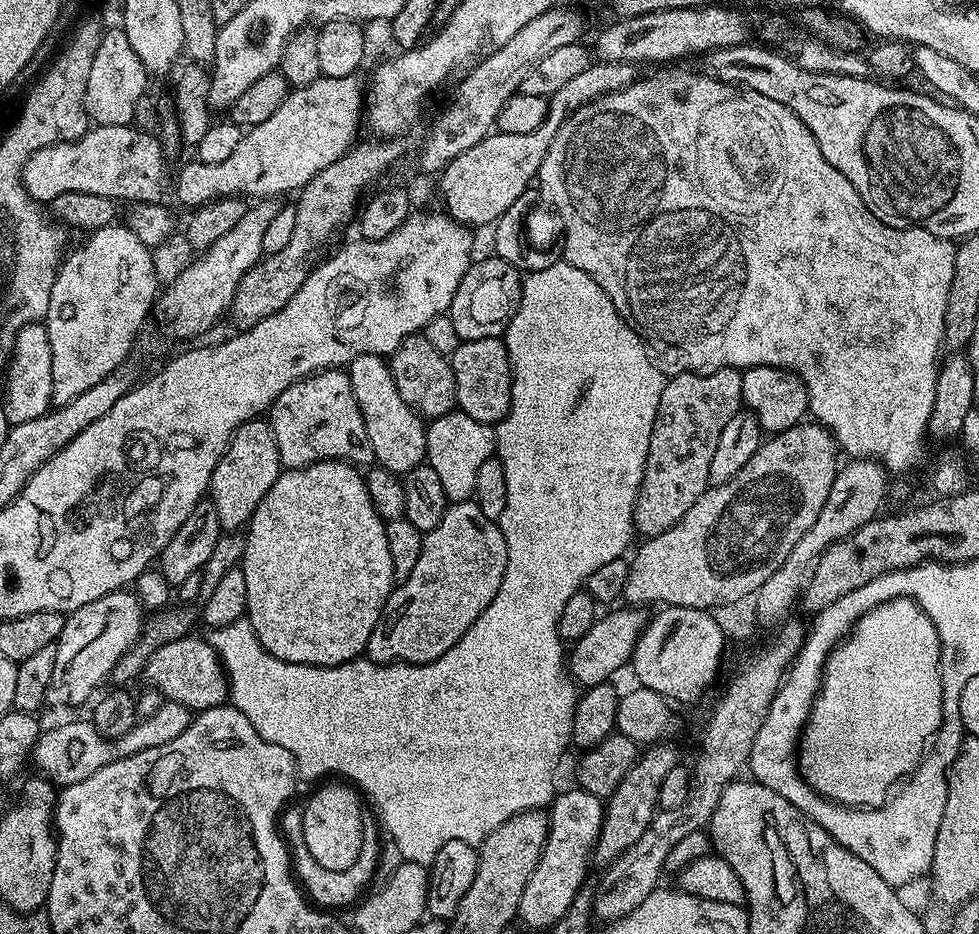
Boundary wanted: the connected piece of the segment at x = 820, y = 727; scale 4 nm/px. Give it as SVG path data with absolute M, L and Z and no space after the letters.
M900 596L897 600L891 600L885 604L879 604L877 608L870 609L861 620L856 621L852 631L836 645L836 649L829 652L828 661L824 667L824 683L820 686L816 701L812 703L812 709L804 724L804 733L800 735L798 745L800 774L819 796L824 796L835 804L843 804L846 808L859 808L861 810L879 808L889 799L893 789L915 772L920 761L926 755L926 749L933 743L936 733L940 731L944 722L944 691L940 677L940 650L940 639L934 622L920 609L915 600Z

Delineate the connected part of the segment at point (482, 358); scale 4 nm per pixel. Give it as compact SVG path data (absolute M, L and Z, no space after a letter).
M478 338L465 340L454 350L451 356L454 382L456 383L456 402L459 411L478 418L483 424L497 425L510 410L510 386L512 385L512 367L509 352L503 339Z

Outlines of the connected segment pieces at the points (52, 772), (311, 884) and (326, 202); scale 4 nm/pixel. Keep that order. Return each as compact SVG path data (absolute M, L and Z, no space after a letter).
M169 700L160 709L150 714L150 718L137 720L129 732L120 739L108 739L92 724L91 719L72 720L69 724L60 724L57 728L41 731L38 742L32 748L31 763L41 777L51 780L53 785L67 786L74 782L82 782L94 774L94 770L102 770L102 766L110 766L110 762L126 758L130 754L138 754L154 746L166 746L166 742L174 742L186 726L192 724L192 709L178 702Z
M288 806L283 809L282 815L278 820L278 828L286 841L295 879L302 885L307 899L313 905L319 906L324 910L344 908L347 904L349 906L355 905L365 895L366 889L364 887L369 887L373 883L373 876L376 872L382 843L382 832L378 827L377 817L372 814L364 817L364 845L362 846L362 854L358 854L358 862L354 862L354 866L346 866L346 870L326 870L326 866L318 866L317 860L314 859L314 854L310 854L310 849L306 846L306 834L302 834L301 809L292 807Z
M372 138L369 141L369 144L360 142L349 148L346 155L338 158L338 162L330 162L326 170L318 170L318 174L314 174L314 178L310 178L310 182L300 189L294 201L297 218L289 244L283 250L278 250L278 254L264 256L260 263L254 265L242 278L234 294L230 316L240 323L241 329L282 310L282 306L294 298L312 271L320 247L330 243L339 228L346 227L351 220L353 223L358 212L356 199L404 156L403 139Z

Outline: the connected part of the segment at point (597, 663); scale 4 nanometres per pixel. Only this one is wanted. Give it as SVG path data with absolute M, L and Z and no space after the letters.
M636 606L617 607L615 610L601 615L594 622L594 626L590 626L590 630L586 634L582 634L582 638L578 638L572 645L572 657L567 657L566 668L572 671L574 679L580 683L581 689L592 688L596 684L603 684L613 679L612 675L619 670L620 667L627 665L632 659L632 652L636 648L636 643L640 635L644 633L646 616L643 616L641 609Z

